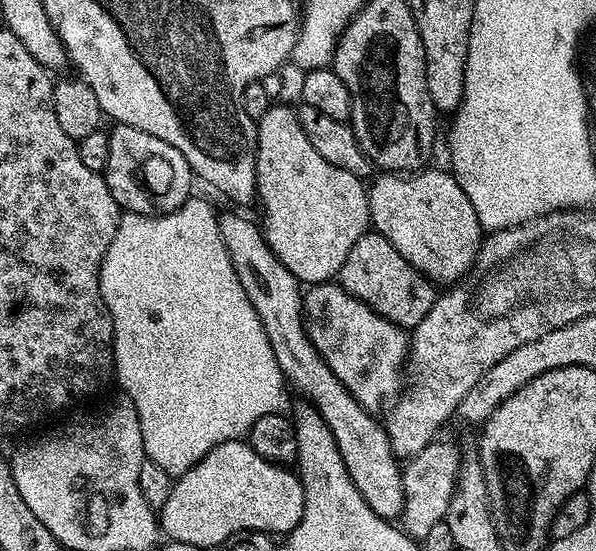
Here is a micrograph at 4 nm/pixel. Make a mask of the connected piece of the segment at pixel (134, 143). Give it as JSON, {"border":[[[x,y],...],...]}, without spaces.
{"border":[[[128,124],[112,129],[109,132],[109,166],[105,179],[109,190],[115,188],[113,198],[119,196],[116,202],[123,200],[120,209],[124,209],[127,204],[155,204],[155,216],[167,216],[177,211],[192,195],[191,180],[193,181],[191,167],[189,162],[185,162],[181,150]]]}

